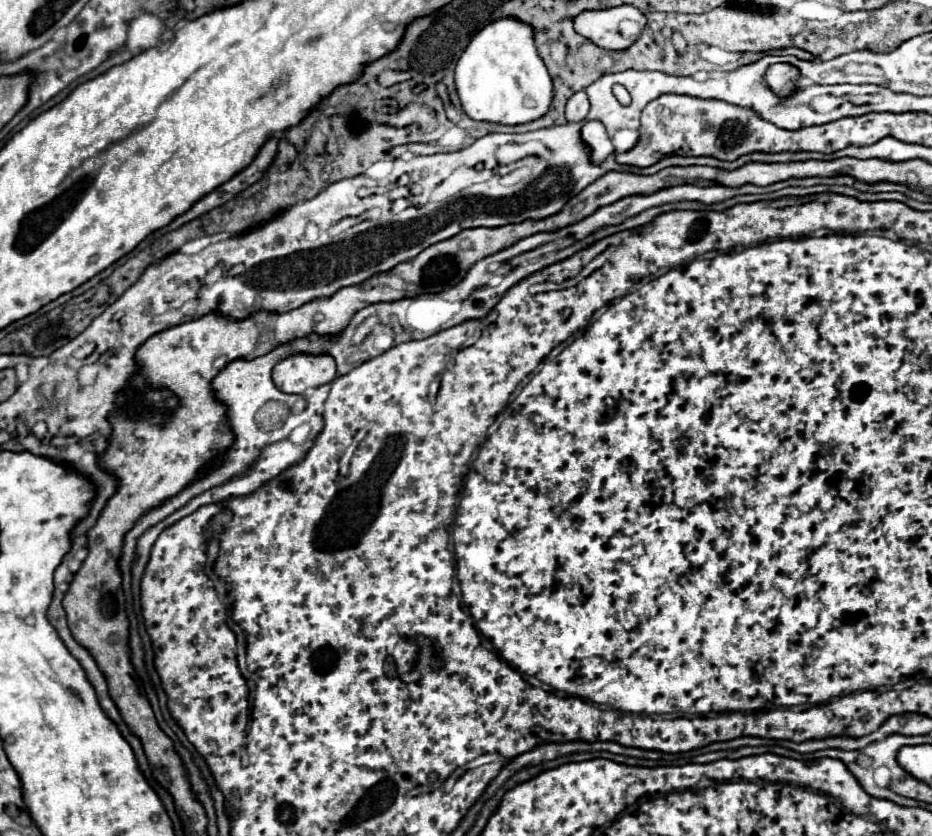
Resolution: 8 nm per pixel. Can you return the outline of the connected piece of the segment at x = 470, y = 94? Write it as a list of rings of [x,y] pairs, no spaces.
[[[514,18],[486,24],[456,64],[456,88],[462,108],[472,120],[524,124],[544,116],[552,100],[552,78],[536,50],[534,28]]]

